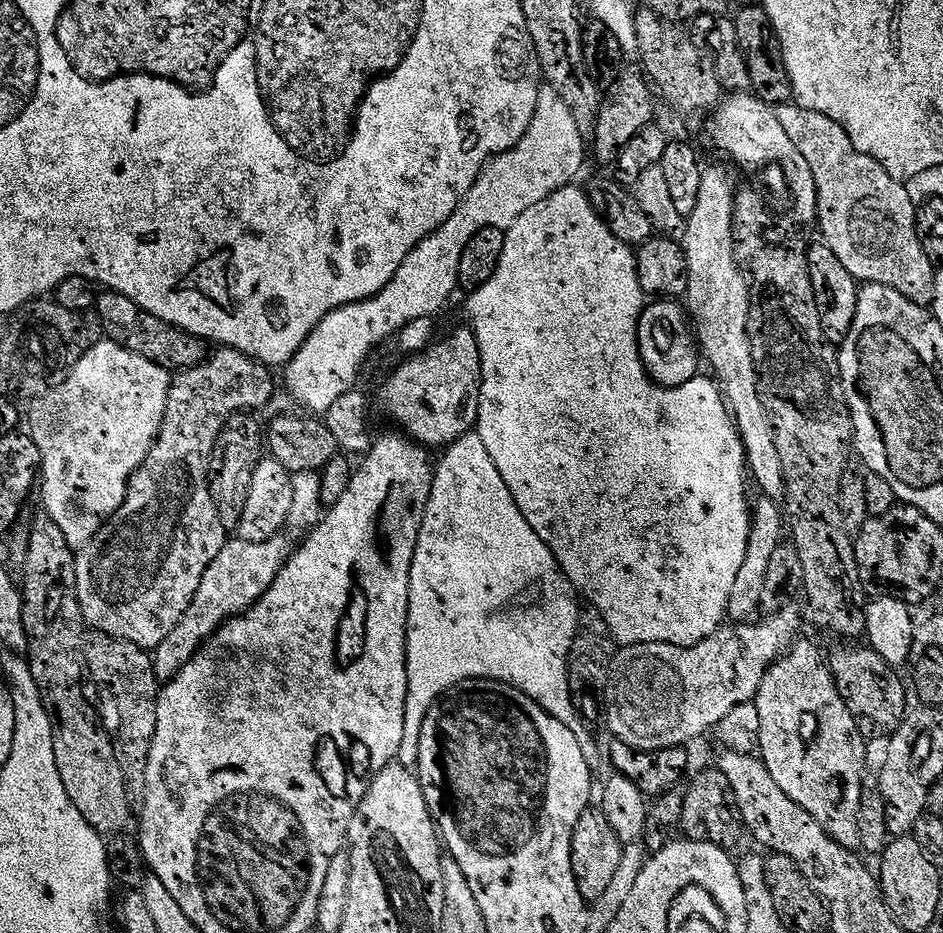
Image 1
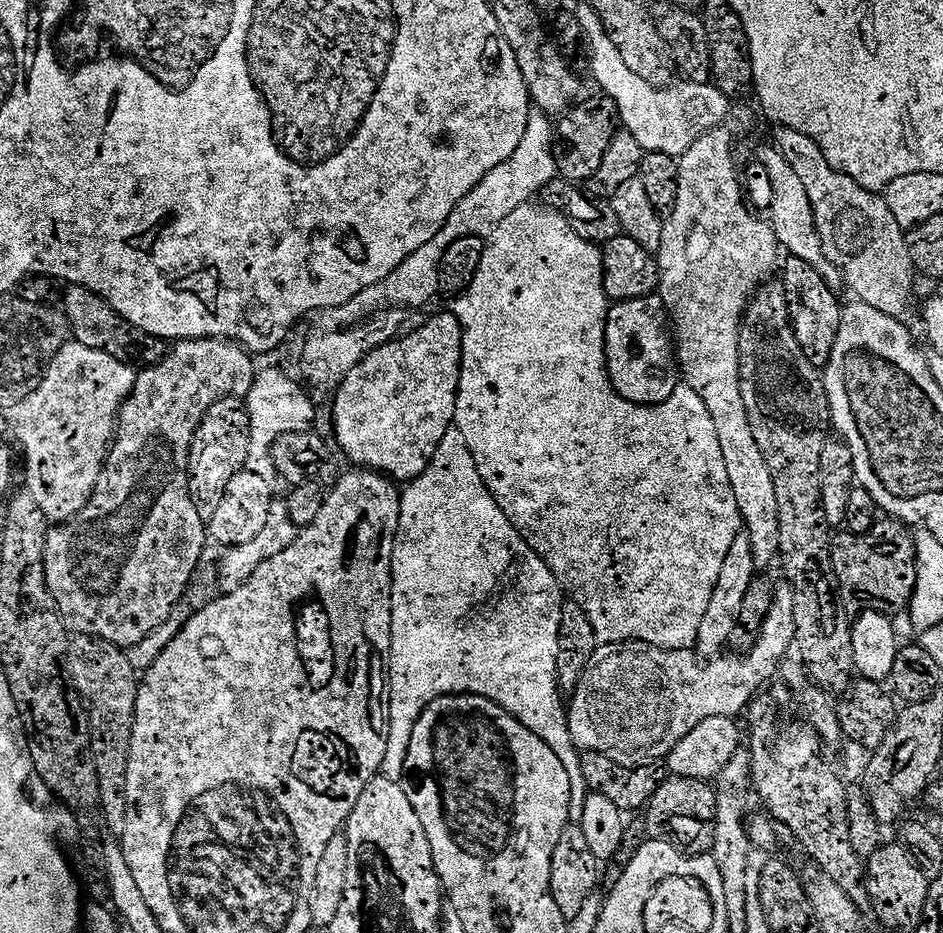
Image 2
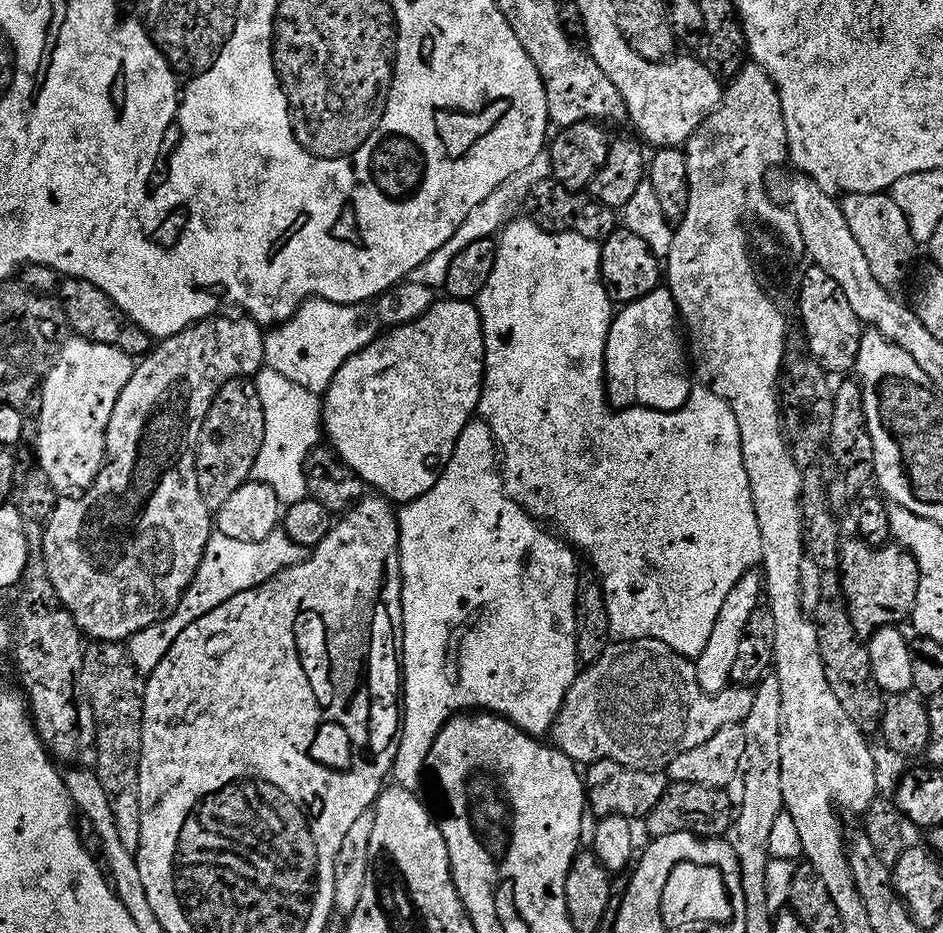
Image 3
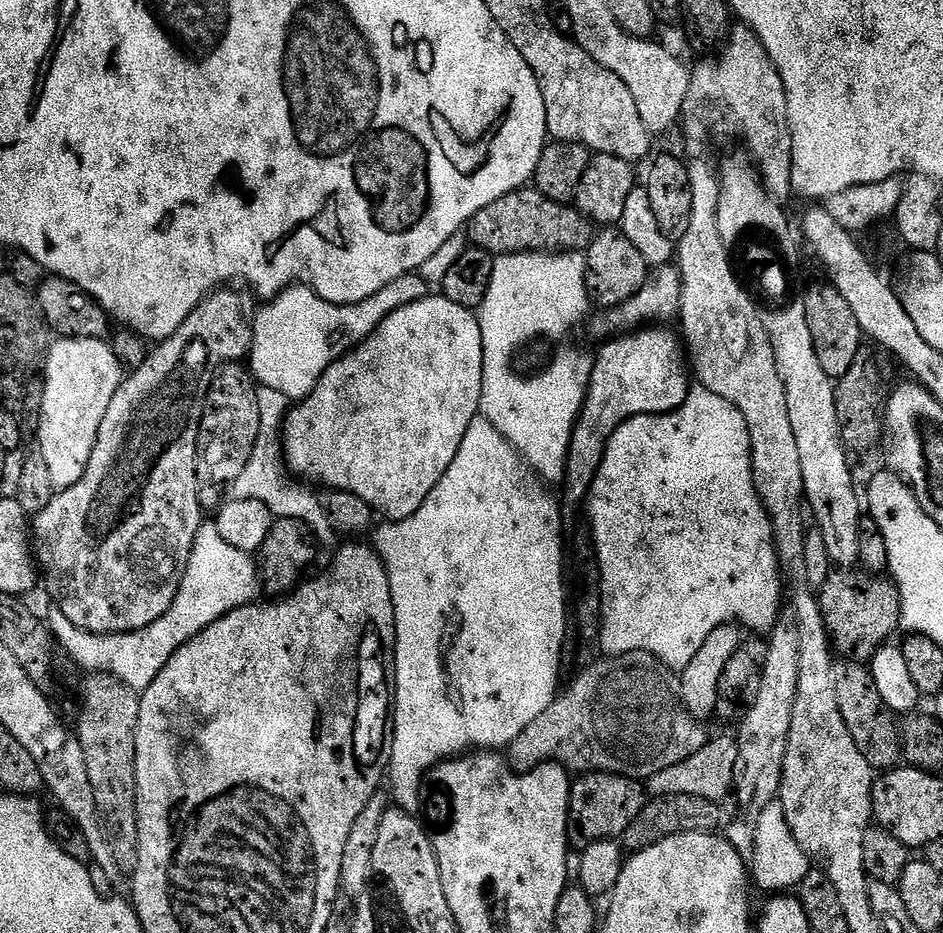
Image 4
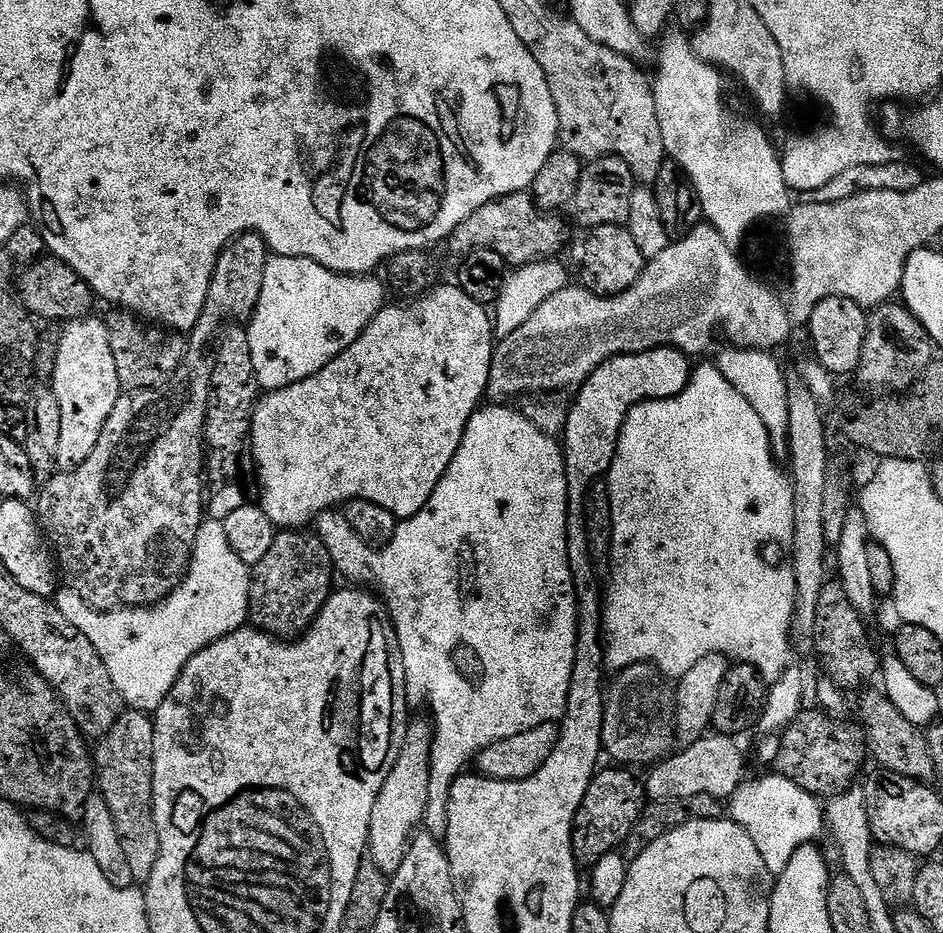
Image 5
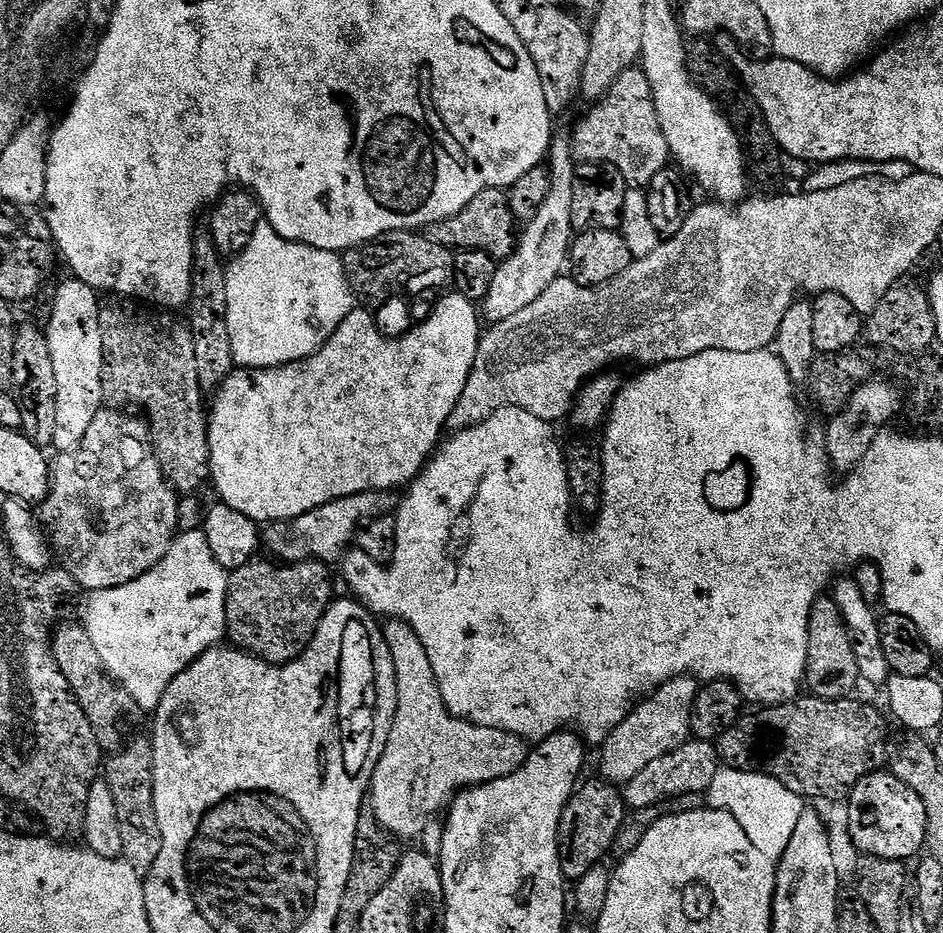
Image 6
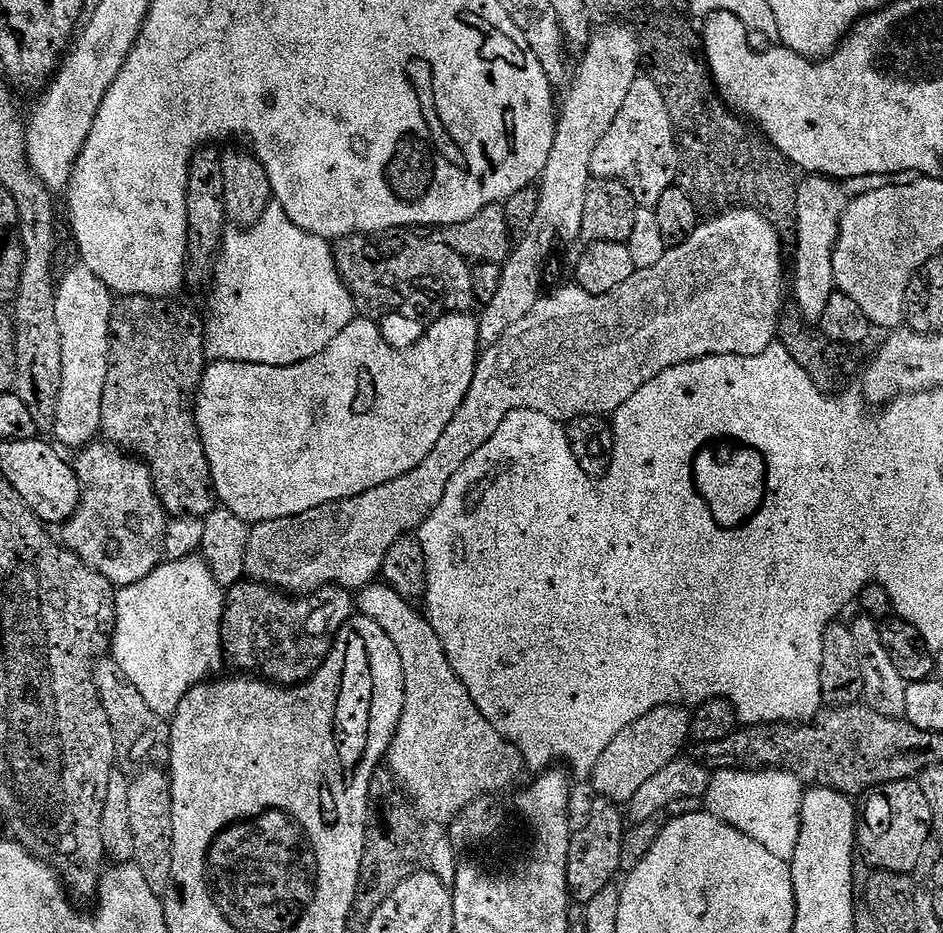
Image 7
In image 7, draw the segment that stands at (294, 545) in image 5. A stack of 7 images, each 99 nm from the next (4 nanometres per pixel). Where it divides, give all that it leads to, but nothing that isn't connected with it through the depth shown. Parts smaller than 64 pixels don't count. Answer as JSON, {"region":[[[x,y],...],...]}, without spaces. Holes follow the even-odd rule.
{"region":[[[247,578],[227,589],[224,597],[224,617],[220,623],[220,643],[224,646],[224,659],[237,668],[237,673],[252,678],[263,678],[277,686],[295,686],[309,680],[324,665],[330,654],[333,637],[346,621],[354,615],[354,596],[349,589],[329,586],[316,592],[292,595],[257,584]]]}

